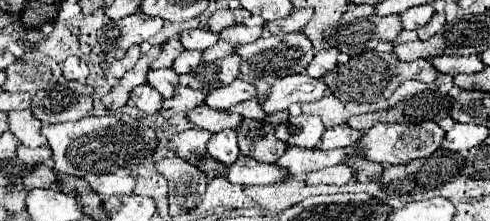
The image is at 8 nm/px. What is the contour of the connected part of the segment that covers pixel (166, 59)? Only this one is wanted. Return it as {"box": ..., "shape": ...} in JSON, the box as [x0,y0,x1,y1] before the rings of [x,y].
{"box":[151,37,183,69],"shape":[[[177,37],[169,39],[167,43],[163,43],[161,55],[159,55],[155,61],[151,61],[151,67],[155,67],[155,69],[161,69],[161,67],[171,67],[173,59],[175,59],[177,55],[181,55],[181,51],[183,51],[181,41],[179,41]]]}

